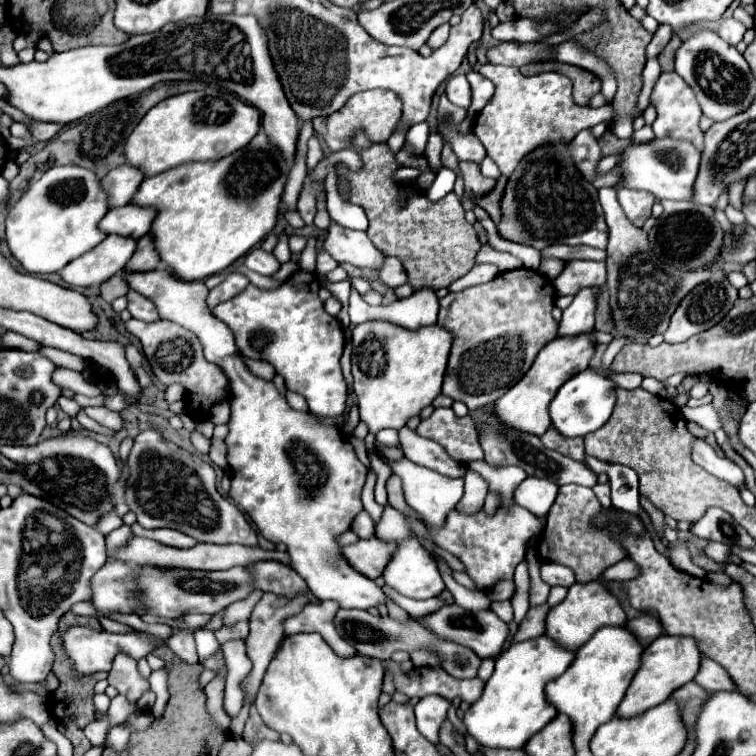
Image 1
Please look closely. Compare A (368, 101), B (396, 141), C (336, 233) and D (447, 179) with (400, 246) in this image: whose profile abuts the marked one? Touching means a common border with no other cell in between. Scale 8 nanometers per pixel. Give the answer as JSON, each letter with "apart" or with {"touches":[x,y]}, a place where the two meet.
{"A":{"touches":[378,142]},"B":{"touches":[390,149]},"C":{"touches":[375,245]},"D":{"touches":[436,200]}}

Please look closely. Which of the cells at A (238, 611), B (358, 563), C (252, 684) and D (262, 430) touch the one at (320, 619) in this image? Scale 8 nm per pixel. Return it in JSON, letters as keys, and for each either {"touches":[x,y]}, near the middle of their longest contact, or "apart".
{"A":"apart","B":"apart","C":{"touches":[292,616]},"D":{"touches":[331,600]}}

